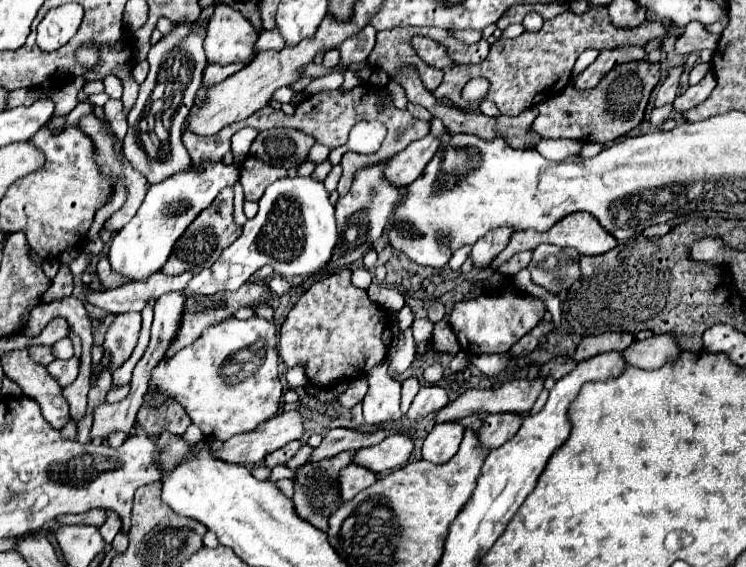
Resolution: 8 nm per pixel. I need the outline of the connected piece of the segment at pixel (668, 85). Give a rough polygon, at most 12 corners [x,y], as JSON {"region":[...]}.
{"region":[[674,67],[658,87],[656,107],[672,105],[682,67]]}

